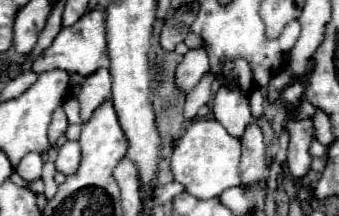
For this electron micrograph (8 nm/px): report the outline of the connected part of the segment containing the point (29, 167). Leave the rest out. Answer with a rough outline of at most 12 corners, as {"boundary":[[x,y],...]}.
{"boundary":[[27,153],[17,173],[35,181],[41,177],[43,161],[39,153]]}

